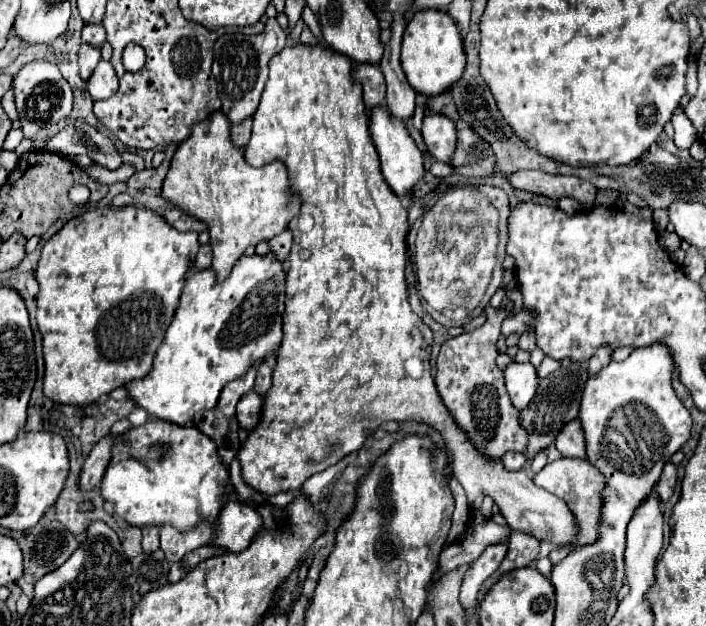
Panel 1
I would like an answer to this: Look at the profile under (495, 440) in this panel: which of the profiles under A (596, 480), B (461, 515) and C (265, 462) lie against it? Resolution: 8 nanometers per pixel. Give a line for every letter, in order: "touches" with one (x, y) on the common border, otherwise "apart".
A: apart
B: apart
C: touches (456, 423)

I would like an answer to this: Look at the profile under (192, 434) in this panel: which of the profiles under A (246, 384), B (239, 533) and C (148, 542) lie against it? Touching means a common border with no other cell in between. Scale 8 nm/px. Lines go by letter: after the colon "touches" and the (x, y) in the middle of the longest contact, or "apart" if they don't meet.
A: touches (213, 441)
B: touches (219, 515)
C: touches (150, 525)

